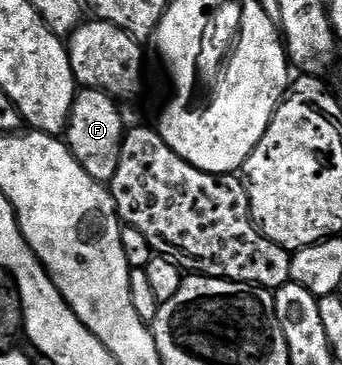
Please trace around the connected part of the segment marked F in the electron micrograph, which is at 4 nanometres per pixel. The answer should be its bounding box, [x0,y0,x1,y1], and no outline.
[65,89,123,185]

